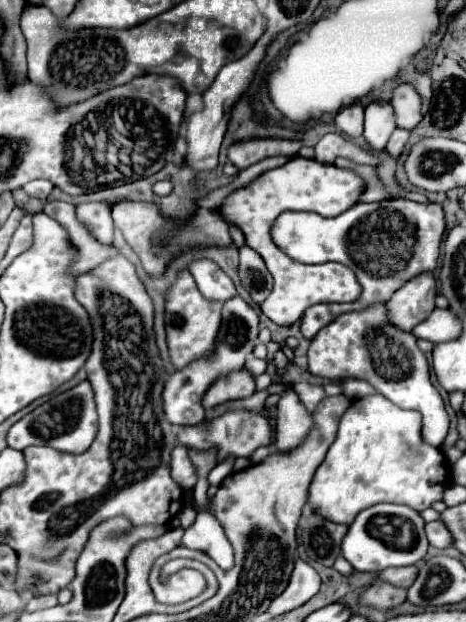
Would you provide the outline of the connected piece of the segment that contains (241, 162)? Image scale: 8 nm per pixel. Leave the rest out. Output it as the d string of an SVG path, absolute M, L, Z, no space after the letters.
M252 138L234 142L234 146L228 148L228 160L236 168L248 168L268 156L296 156L302 148L300 140L278 140L278 138Z

